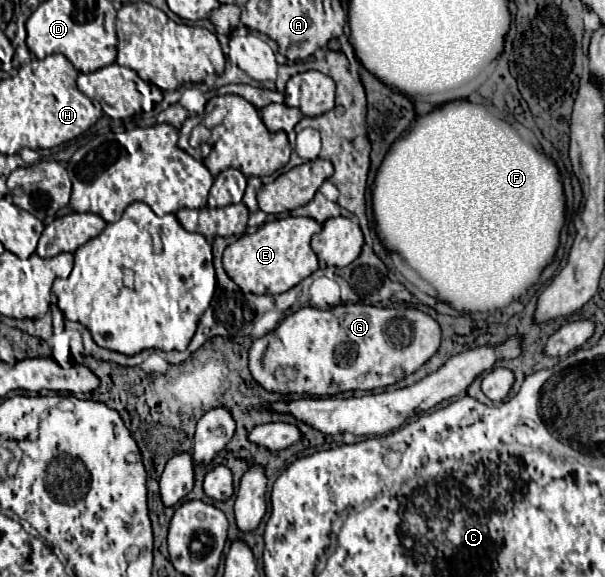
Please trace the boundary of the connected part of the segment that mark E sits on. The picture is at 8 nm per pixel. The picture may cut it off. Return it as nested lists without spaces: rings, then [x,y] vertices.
[[[283,217],[269,221],[255,233],[245,233],[235,243],[231,243],[223,253],[223,267],[243,293],[285,293],[319,269],[317,255],[309,245],[311,237],[319,231],[321,225],[317,225],[317,221],[309,221],[309,217]]]

